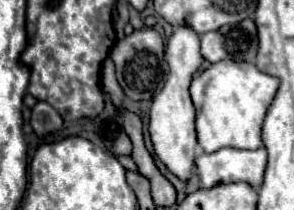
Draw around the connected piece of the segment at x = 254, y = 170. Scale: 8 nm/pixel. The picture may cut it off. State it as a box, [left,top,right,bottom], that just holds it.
[197,146,267,188]

